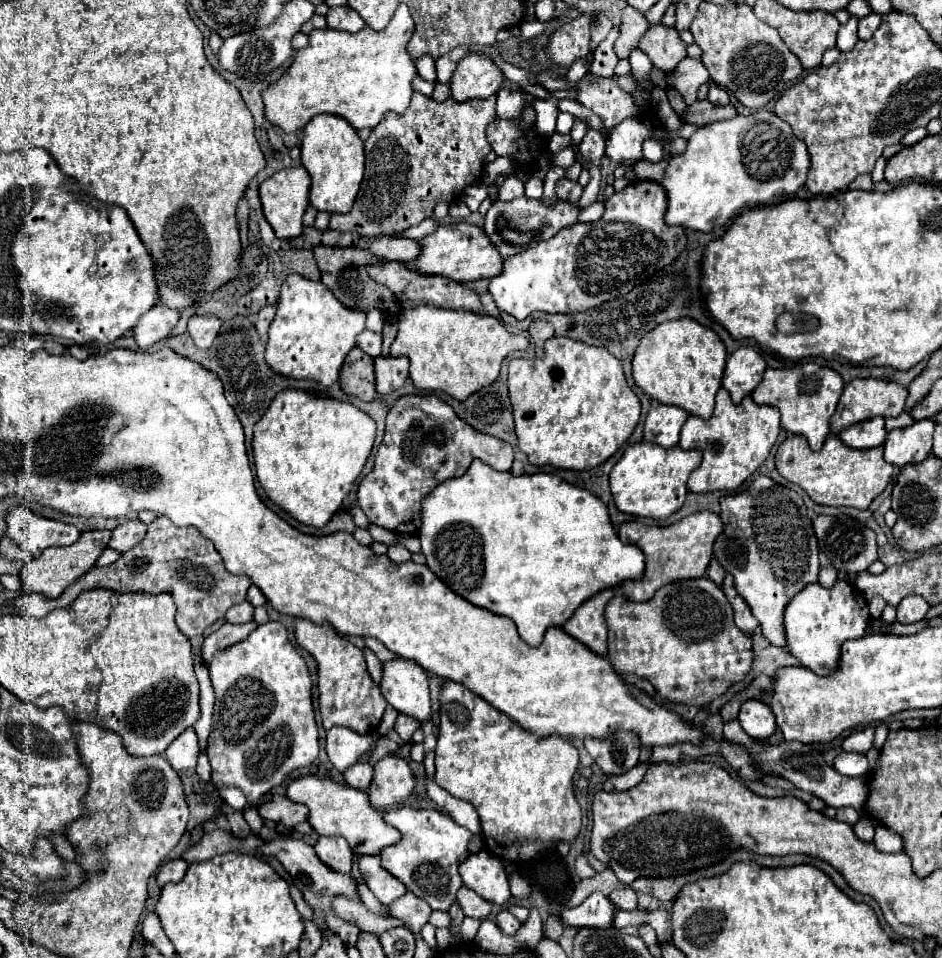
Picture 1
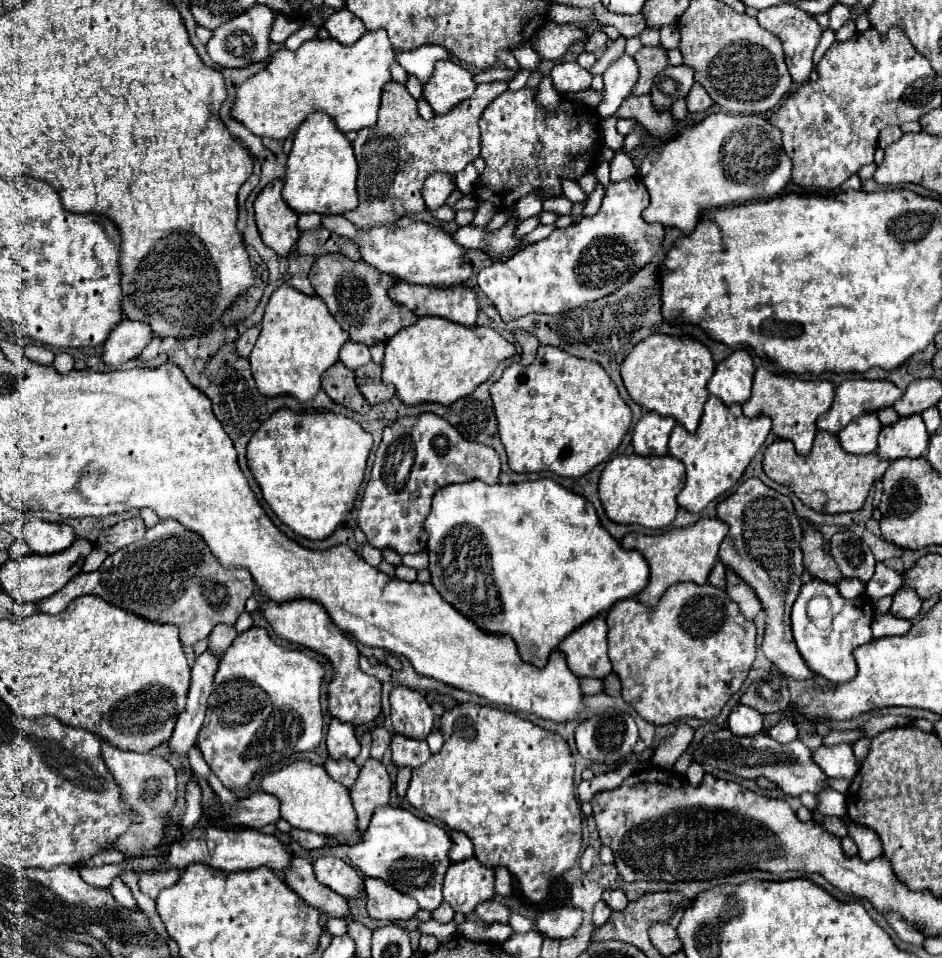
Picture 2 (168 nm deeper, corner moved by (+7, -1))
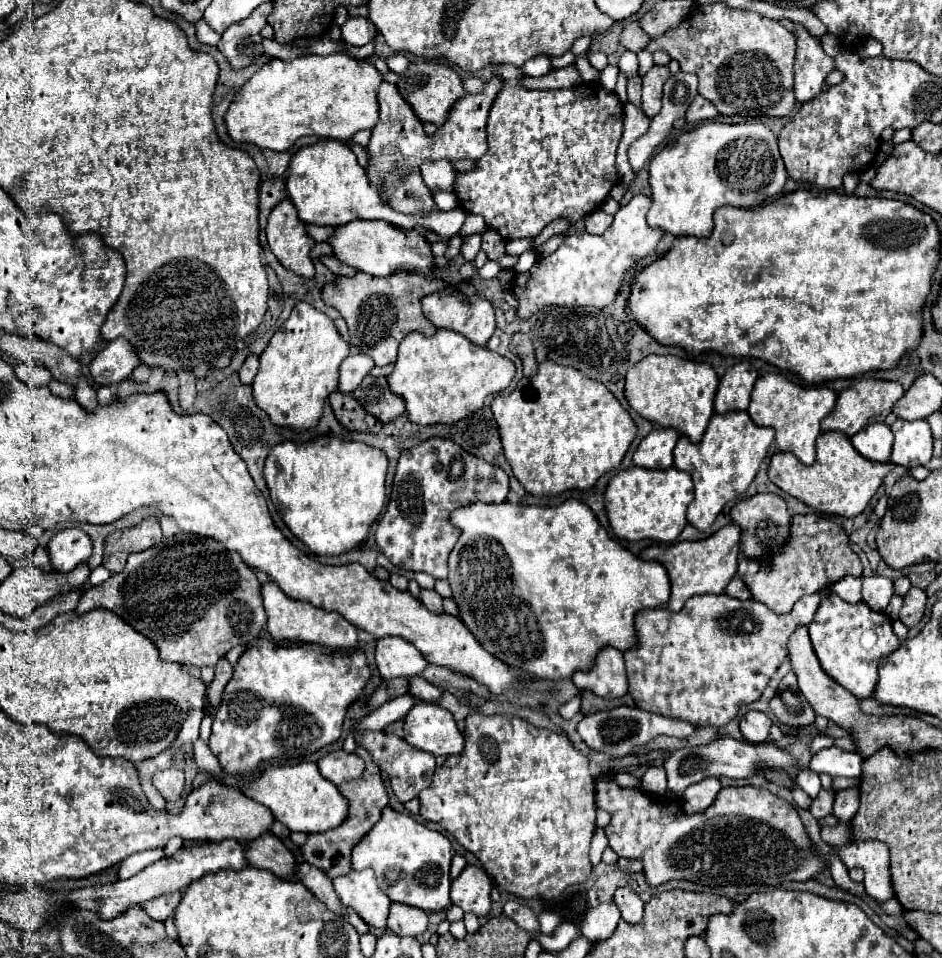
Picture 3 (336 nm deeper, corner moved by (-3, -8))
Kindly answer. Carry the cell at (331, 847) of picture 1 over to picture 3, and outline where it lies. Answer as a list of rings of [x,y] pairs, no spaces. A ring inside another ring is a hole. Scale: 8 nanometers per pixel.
[[[366,869],[366,871],[350,871],[346,877],[336,877],[334,879],[334,889],[336,889],[340,901],[346,907],[352,907],[368,925],[386,927],[390,899],[386,897],[386,893],[382,893],[382,889],[378,889],[378,883],[376,883],[376,877],[374,877],[374,871],[372,869]]]

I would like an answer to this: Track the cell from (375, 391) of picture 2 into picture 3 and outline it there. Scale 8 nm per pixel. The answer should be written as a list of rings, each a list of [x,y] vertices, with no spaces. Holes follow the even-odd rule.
[[[366,375],[354,395],[360,405],[382,423],[388,423],[406,411],[402,397],[390,391],[386,377]]]

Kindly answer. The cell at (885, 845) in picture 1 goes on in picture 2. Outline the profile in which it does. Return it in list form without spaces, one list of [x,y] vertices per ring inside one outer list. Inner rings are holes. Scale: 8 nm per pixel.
[[[850,824],[848,826],[848,836],[856,842],[858,856],[864,862],[870,862],[870,860],[882,856],[882,842],[880,842],[876,832],[872,832],[872,830],[868,830],[860,824]]]

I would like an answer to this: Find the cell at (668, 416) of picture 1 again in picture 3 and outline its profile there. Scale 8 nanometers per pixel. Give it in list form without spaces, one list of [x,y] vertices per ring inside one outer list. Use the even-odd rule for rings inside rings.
[[[658,427],[650,431],[642,443],[638,445],[634,453],[634,463],[638,467],[646,469],[668,469],[672,467],[672,449],[678,441],[678,431],[676,429],[664,429]]]

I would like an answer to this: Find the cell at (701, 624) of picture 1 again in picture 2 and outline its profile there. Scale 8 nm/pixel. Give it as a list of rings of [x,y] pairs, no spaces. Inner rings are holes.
[[[680,582],[680,584],[674,584],[666,590],[664,598],[660,600],[658,606],[650,608],[650,606],[644,606],[642,602],[638,602],[636,598],[630,598],[630,600],[620,600],[618,604],[614,604],[614,608],[606,614],[606,622],[608,622],[608,656],[610,656],[610,662],[614,666],[614,672],[618,674],[620,682],[622,682],[622,698],[626,704],[630,704],[646,722],[654,724],[654,726],[660,726],[660,724],[670,724],[678,718],[700,718],[700,720],[710,720],[714,716],[720,714],[720,710],[724,708],[724,704],[740,690],[740,686],[744,684],[746,676],[748,676],[748,670],[756,658],[756,634],[758,634],[758,628],[756,628],[756,622],[754,620],[746,620],[738,608],[738,604],[734,600],[730,600],[726,596],[724,590],[712,586],[712,584],[704,584],[704,586],[696,586],[694,582]]]

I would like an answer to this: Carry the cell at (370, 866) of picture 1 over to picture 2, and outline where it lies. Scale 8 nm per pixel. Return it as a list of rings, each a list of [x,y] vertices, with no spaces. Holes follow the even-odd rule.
[[[364,878],[366,880],[366,904],[368,914],[374,920],[410,920],[420,906],[414,898],[398,894],[396,888],[380,882],[378,878]]]

